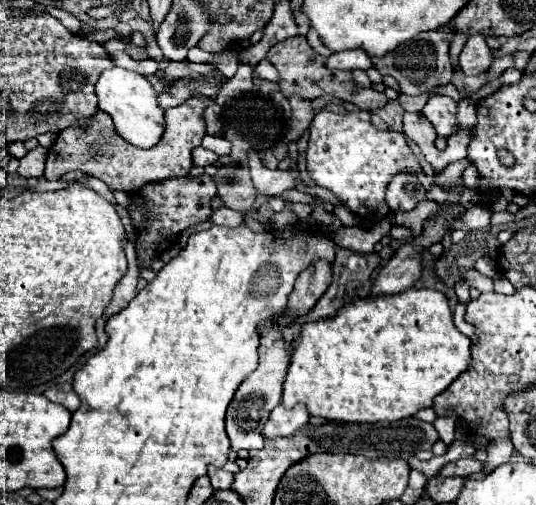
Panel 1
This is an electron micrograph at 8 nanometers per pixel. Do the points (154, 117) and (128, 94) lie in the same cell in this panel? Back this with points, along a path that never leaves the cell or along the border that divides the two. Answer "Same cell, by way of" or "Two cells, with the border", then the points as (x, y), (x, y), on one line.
Same cell, by way of (142, 106)

